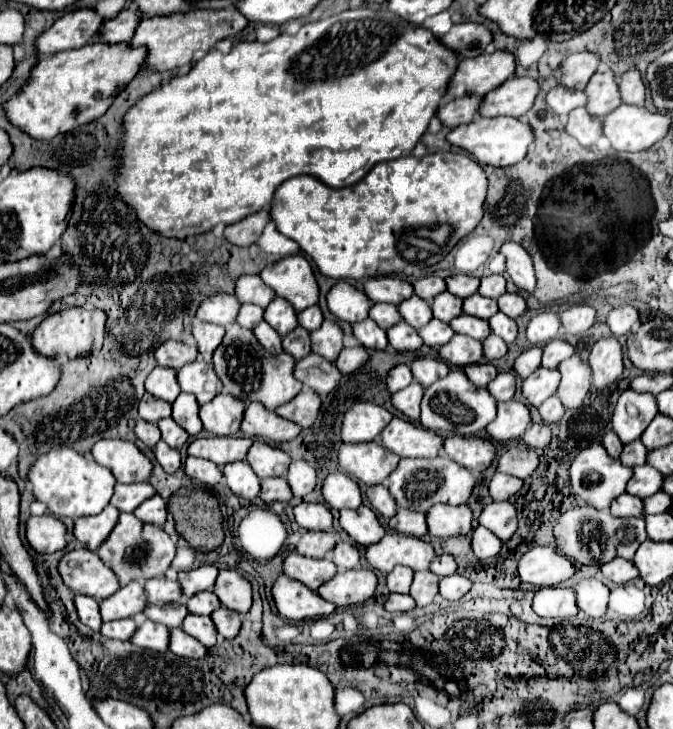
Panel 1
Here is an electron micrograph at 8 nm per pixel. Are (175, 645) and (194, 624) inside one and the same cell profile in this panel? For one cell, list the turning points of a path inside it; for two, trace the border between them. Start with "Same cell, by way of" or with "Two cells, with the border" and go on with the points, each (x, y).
Two cells, with the border (181, 628), (185, 633), (192, 635), (209, 649)

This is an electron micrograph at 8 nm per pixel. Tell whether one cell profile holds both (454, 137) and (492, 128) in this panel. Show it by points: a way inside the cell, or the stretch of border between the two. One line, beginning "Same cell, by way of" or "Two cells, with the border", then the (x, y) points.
Same cell, by way of (474, 140)

